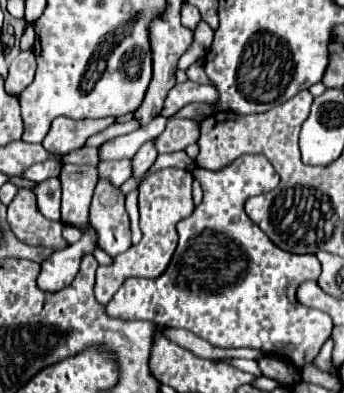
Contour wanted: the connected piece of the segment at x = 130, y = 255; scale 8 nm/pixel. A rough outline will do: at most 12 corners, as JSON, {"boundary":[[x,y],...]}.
{"boundary":[[163,169],[139,185],[143,239],[119,255],[119,281],[97,281],[109,303],[129,277],[159,277],[175,225],[195,209],[193,175]]}

